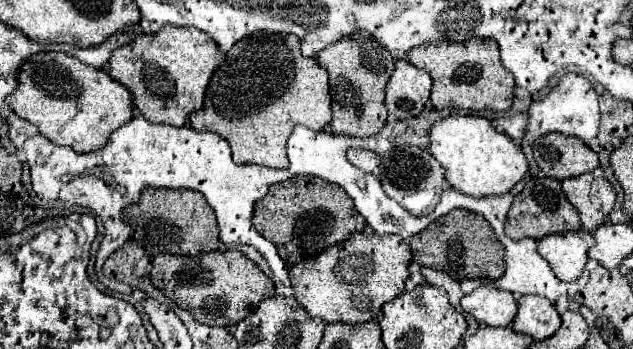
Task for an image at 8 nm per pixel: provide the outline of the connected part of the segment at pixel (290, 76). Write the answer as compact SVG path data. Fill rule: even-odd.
M260 31L258 35L250 35L250 37L244 37L240 41L236 41L232 45L232 49L226 53L226 61L212 73L210 77L210 83L208 83L208 89L206 89L206 95L204 95L204 105L202 109L198 109L196 113L190 113L190 125L196 129L196 131L214 131L218 133L220 137L224 137L228 143L230 143L230 149L232 149L232 157L236 163L258 163L258 165L266 165L266 167L274 167L274 169L286 169L288 167L288 159L286 159L286 139L288 135L292 133L294 125L306 125L308 129L314 129L314 131L320 131L324 129L328 123L330 123L330 117L332 117L332 111L330 111L330 93L328 93L328 73L318 65L316 59L312 57L304 57L300 53L300 41L296 35L278 35L278 33L264 33Z

